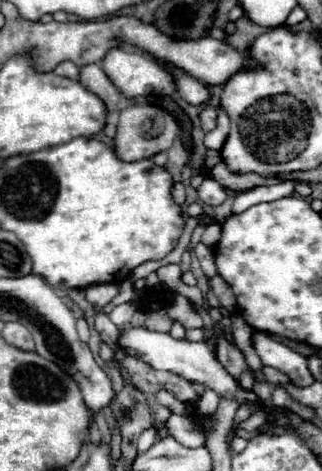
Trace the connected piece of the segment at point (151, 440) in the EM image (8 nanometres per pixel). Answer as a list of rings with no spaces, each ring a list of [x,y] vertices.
[[[150,428],[144,431],[138,439],[137,455],[140,455],[148,450],[157,441],[157,439],[158,435],[154,429]]]

